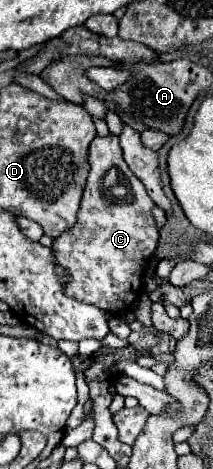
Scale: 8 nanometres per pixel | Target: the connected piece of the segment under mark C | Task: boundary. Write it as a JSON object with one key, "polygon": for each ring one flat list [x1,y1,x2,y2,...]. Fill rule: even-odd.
{"polygon":[[96,137,90,145,90,175,78,221,52,243,54,263,66,271,64,295,110,313,122,305,132,307,144,289,144,269,158,245,152,207,144,185,122,157,118,137]]}

